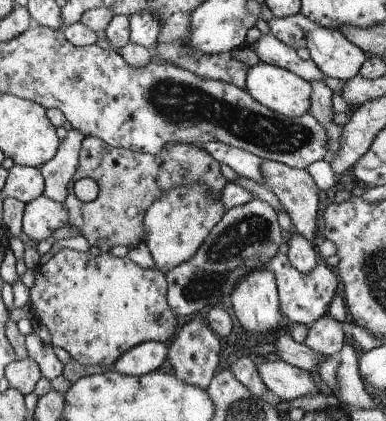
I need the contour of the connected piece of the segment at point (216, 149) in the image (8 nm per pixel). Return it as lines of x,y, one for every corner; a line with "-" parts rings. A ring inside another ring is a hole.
211,140
210,142
200,145
211,157
217,161
217,163
223,163
235,171
238,177
247,177
253,181
260,183
260,163
263,159
255,157
248,151
231,147
225,143
216,142

